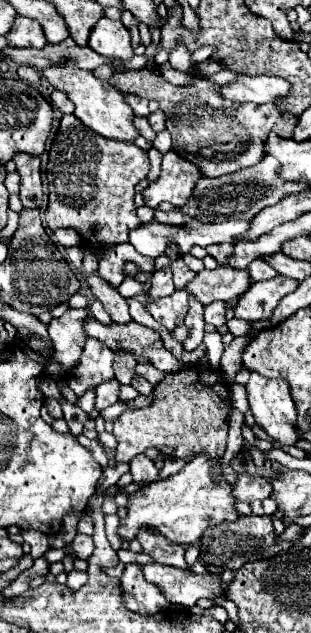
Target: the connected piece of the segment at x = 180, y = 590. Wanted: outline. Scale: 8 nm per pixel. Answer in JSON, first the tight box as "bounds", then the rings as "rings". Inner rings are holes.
{"bounds":[143,563,224,608],"rings":[[[153,563],[143,565],[143,574],[148,582],[156,584],[160,592],[166,596],[170,604],[182,604],[186,608],[192,608],[196,600],[200,598],[220,598],[224,594],[224,586],[218,578],[218,574],[194,574],[194,572],[180,572],[178,568],[172,566],[162,566]]]}

